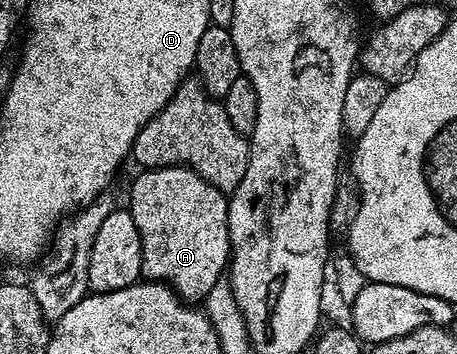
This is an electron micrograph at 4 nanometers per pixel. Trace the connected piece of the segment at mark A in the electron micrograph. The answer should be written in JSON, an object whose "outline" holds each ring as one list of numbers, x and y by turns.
{"outline":[[183,164,142,169,139,174,130,185,128,208,140,231,143,274,169,285,187,303,205,302,208,291,223,280,230,260,227,194]]}

